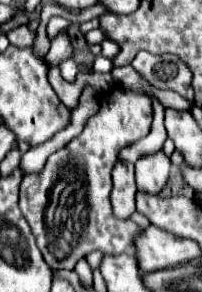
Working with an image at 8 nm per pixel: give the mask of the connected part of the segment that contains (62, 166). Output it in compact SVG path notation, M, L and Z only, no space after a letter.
M113 87L109 93L103 93L99 97L99 111L87 121L85 129L75 139L71 139L63 149L49 155L41 173L27 173L23 177L19 191L19 209L27 219L33 235L37 237L37 247L41 249L51 269L73 269L75 263L87 257L87 253L91 251L113 255L133 251L133 239L141 229L133 221L123 221L113 215L109 203L111 171L117 163L119 151L135 143L137 139L145 137L151 131L151 121L153 121L151 99L145 93L125 87Z

